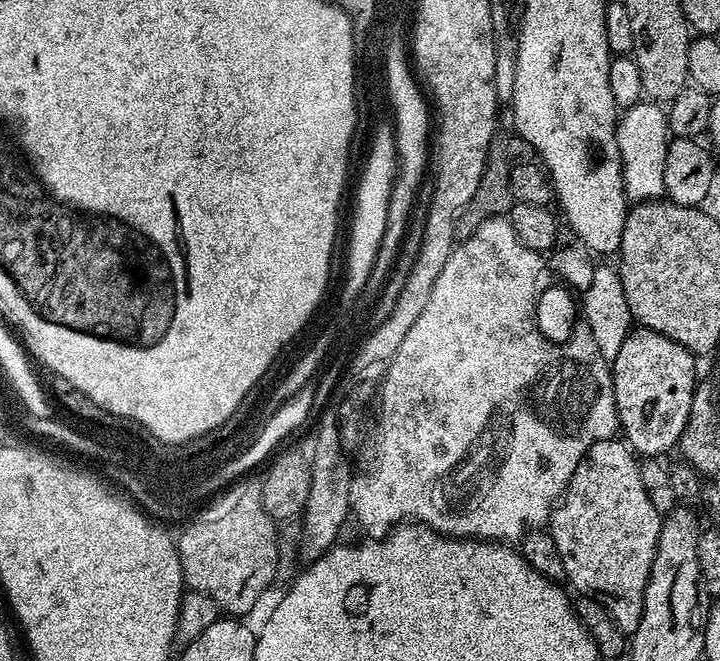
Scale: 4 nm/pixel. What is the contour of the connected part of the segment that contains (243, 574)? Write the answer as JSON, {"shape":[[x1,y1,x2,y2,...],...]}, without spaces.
{"shape":[[241,478,227,490,221,491,207,506,201,507,192,521,178,536,180,565,185,585,191,591,206,594,213,600,221,613,232,618,247,617,247,612,264,596,264,591,272,584,276,571,280,568,280,536,276,533,277,521,262,506,261,481]]}

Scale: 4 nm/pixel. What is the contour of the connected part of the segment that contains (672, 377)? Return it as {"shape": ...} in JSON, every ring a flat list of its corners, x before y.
{"shape":[[637,327,628,333,622,346,619,347,617,356,610,361,610,367,618,428,633,453,644,458,660,458,663,457,663,452,668,452,671,448,673,451,679,445,680,436,690,418,692,395,698,383,696,364,698,364,697,357,692,355,690,349,654,330]]}

